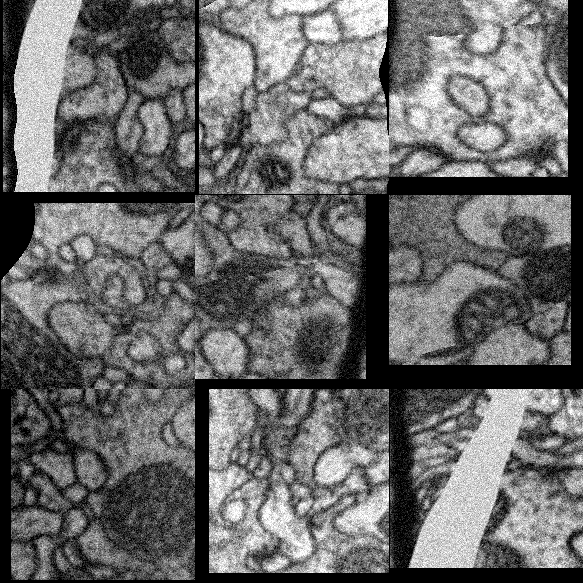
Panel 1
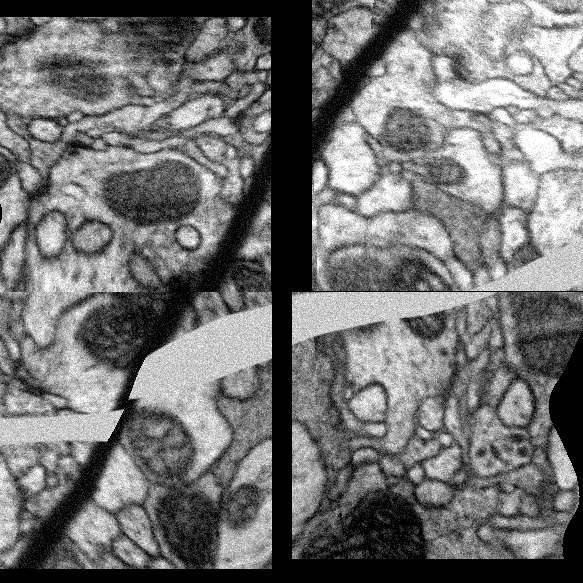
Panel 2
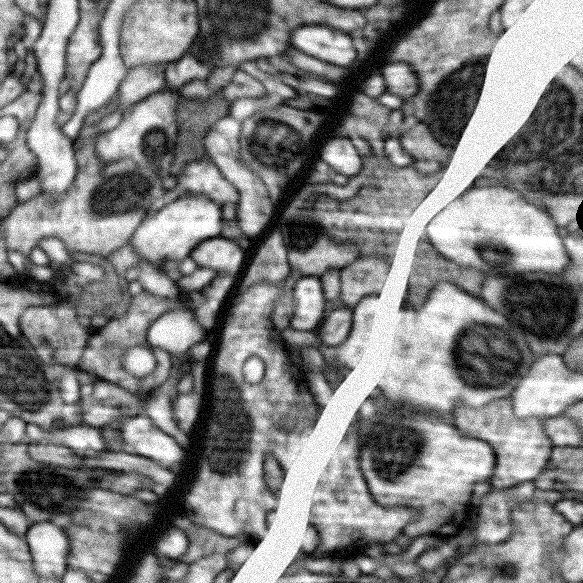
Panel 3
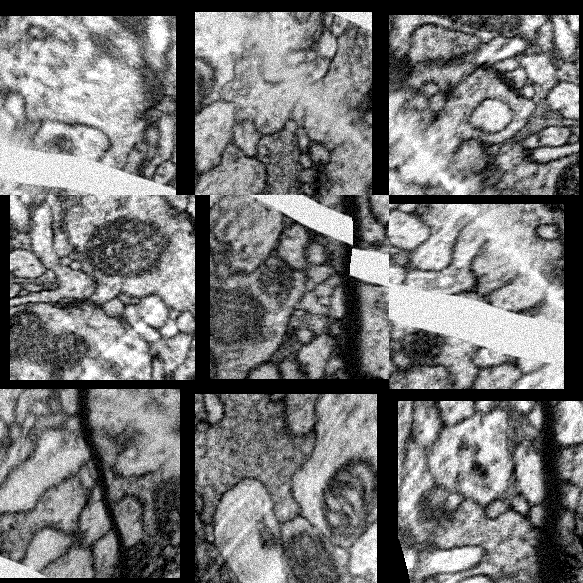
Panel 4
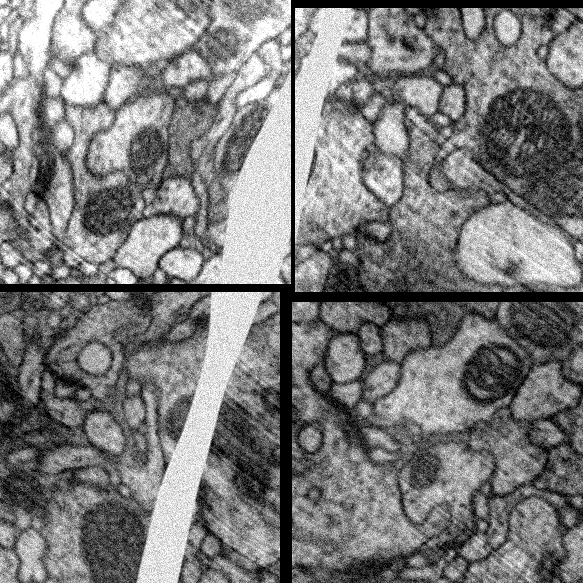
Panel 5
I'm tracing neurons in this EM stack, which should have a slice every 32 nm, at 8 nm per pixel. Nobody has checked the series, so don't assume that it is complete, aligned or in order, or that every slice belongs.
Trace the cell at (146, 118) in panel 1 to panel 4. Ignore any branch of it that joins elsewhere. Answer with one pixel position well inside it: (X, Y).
(520, 294)

